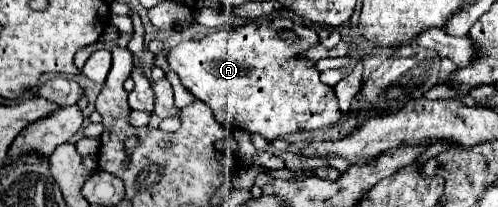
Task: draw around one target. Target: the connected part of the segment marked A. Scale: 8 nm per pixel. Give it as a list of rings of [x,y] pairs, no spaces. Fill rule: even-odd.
[[[281,18],[261,28],[221,28],[201,40],[181,42],[169,50],[167,60],[181,84],[213,110],[215,120],[223,128],[243,128],[273,142],[285,134],[317,130],[345,118],[333,88],[319,80],[313,62],[293,58],[293,54],[317,42],[319,36],[313,28]],[[281,32],[293,32],[299,42],[287,42]]]

